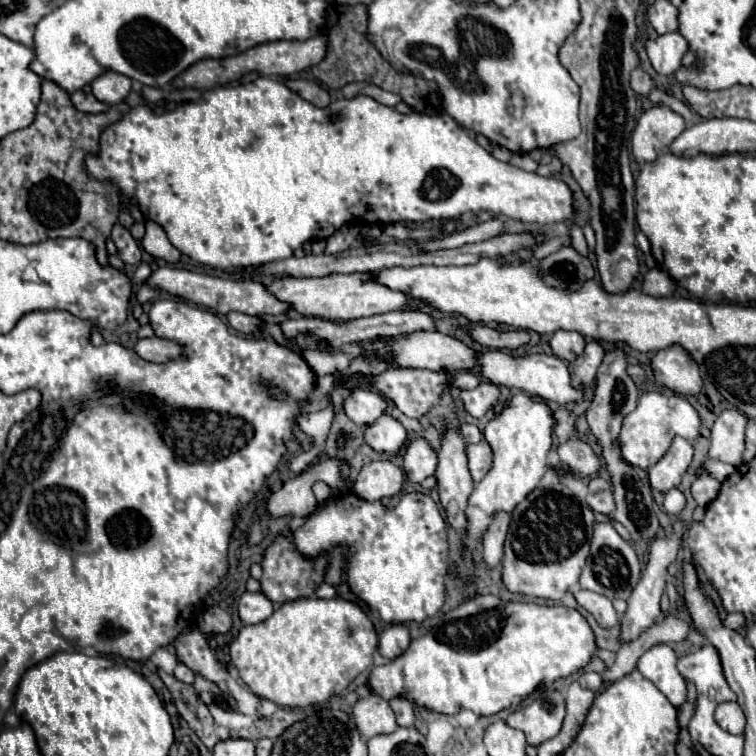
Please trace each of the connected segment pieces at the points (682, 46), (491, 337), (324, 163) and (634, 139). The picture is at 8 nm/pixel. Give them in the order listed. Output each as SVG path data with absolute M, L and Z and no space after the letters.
M669 32L657 36L655 40L645 40L645 50L655 72L661 76L669 76L681 66L689 44L679 32Z
M469 322L465 328L467 328L467 334L475 342L479 342L481 346L489 346L489 348L519 348L529 342L529 334L525 330L497 332L485 324L473 324L473 322Z
M259 76L255 82L245 84L245 86L219 86L213 90L207 90L201 94L199 100L187 102L179 106L173 112L167 114L151 114L147 106L137 106L129 114L121 118L121 122L109 126L105 134L101 134L103 144L103 158L101 158L101 148L99 154L93 158L87 158L87 170L95 178L113 178L113 182L119 186L121 192L125 192L131 200L135 200L145 214L145 218L151 218L163 230L167 232L171 244L191 256L195 262L213 266L213 268L245 268L245 266L263 266L269 262L285 260L293 256L293 252L303 244L313 240L325 240L329 238L335 230L339 230L345 222L349 220L365 220L369 224L391 224L391 222L427 222L427 220L451 220L457 218L465 212L471 210L489 210L493 214L503 214L507 218L521 220L525 224L557 224L563 220L573 220L575 218L575 204L573 204L573 192L571 188L553 176L537 176L533 172L525 172L521 168L515 168L507 162L501 162L493 158L489 152L485 152L477 142L473 134L467 134L449 114L399 114L389 106L383 106L375 102L369 96L357 96L353 100L337 98L333 100L325 110L313 106L311 102L303 100L299 94L291 92L285 84Z
M653 106L651 110L643 112L637 120L637 126L631 136L631 154L637 164L655 162L659 150L671 142L669 132L683 132L685 122L679 114L671 112L665 106Z

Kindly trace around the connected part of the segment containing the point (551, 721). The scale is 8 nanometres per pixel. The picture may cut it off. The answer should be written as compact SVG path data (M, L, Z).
M547 690L521 710L515 710L507 724L525 734L531 746L537 746L561 730L565 720L565 698L559 690Z

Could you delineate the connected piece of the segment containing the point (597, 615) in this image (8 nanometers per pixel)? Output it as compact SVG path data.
M577 590L575 598L579 602L579 606L583 606L601 628L613 628L619 622L619 616L613 608L613 602L601 594L589 592L589 590Z

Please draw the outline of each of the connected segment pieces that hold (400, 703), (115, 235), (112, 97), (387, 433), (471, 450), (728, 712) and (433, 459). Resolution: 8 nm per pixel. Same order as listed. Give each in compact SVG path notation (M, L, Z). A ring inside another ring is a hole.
M395 698L395 700L391 700L391 708L393 708L395 716L397 716L399 726L409 728L409 726L415 724L415 708L413 708L413 704L409 700Z
M119 222L113 226L111 238L117 246L117 254L125 264L139 264L141 262L141 248L137 244L137 240L131 236L131 232L121 226Z
M107 70L105 74L101 74L99 78L93 80L91 88L93 88L93 94L97 100L101 100L105 104L117 104L129 94L131 80L123 74Z
M381 414L373 424L365 428L363 438L377 452L397 454L407 440L407 432L397 418L393 418L391 414Z
M481 440L477 444L467 446L467 456L469 456L471 476L475 482L479 482L493 468L493 450L485 440Z
M723 702L723 704L719 704L717 710L715 710L715 720L729 734L743 734L745 714L737 706L737 702Z
M415 438L405 444L403 454L403 472L411 482L423 482L427 476L433 476L437 470L437 452L425 438Z

